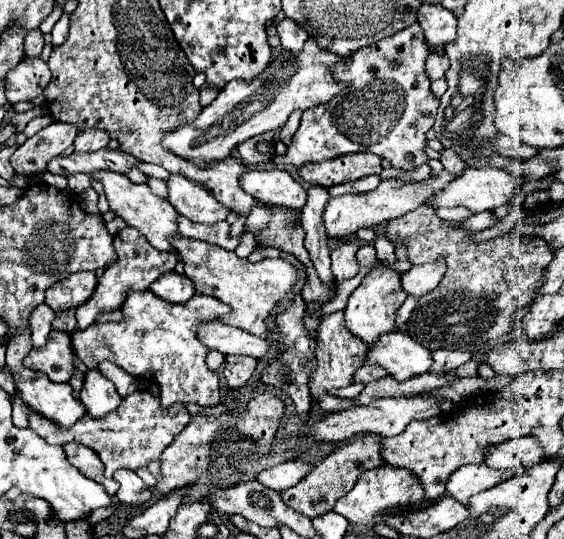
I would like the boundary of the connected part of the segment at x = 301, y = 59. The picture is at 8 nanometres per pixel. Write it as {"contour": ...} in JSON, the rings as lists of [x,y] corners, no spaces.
{"contour":[[[310,36],[300,52],[282,50],[276,60],[270,62],[270,66],[250,82],[244,80],[232,80],[228,82],[220,96],[200,112],[200,116],[174,130],[172,134],[166,134],[164,144],[178,156],[192,160],[194,164],[208,164],[216,160],[224,160],[230,156],[230,152],[242,142],[256,134],[278,130],[286,124],[290,112],[294,110],[308,110],[320,104],[330,102],[338,92],[342,92],[348,84],[334,80],[334,66],[336,64],[348,64],[350,60],[338,54],[332,54],[328,50],[322,50],[314,36]]]}

